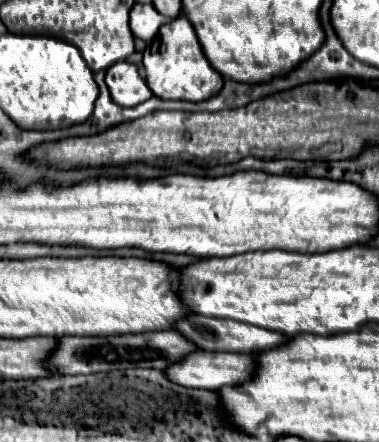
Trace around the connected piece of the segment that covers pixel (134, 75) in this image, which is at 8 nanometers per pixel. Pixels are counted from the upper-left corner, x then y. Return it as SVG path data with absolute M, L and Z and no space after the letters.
M119 62L119 64L111 66L107 70L105 82L109 86L113 102L123 108L143 104L145 100L149 100L153 96L153 92L141 80L137 66L129 64L129 62Z

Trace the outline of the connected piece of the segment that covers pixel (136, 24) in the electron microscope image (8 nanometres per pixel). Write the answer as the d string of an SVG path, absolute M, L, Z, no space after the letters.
M135 4L131 10L131 30L137 38L149 40L161 28L163 16L155 10L153 4Z

